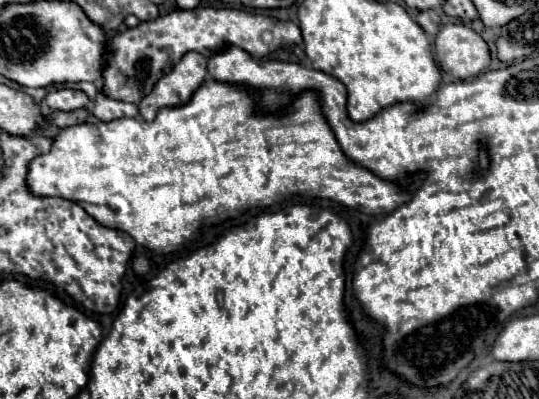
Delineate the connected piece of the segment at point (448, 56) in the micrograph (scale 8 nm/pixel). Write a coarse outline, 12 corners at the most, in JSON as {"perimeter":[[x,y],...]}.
{"perimeter":[[463,23],[441,25],[433,45],[457,79],[489,67],[487,43]]}

